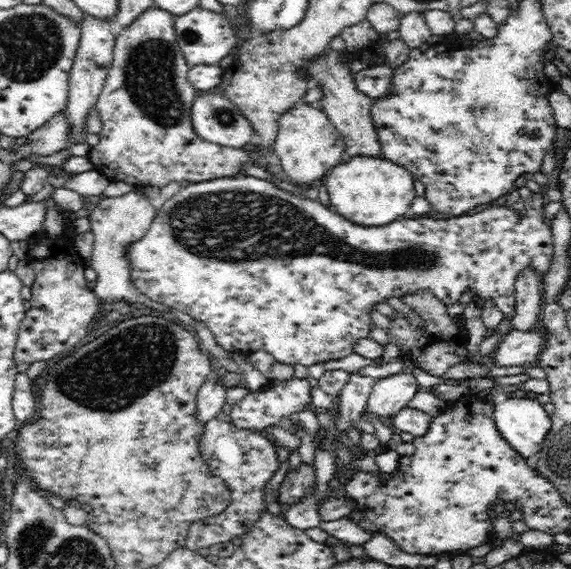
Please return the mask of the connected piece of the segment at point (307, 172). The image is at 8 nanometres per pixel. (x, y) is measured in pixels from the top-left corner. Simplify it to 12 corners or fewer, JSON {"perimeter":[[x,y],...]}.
{"perimeter":[[307,103],[278,119],[272,148],[299,185],[324,179],[346,151]]}

